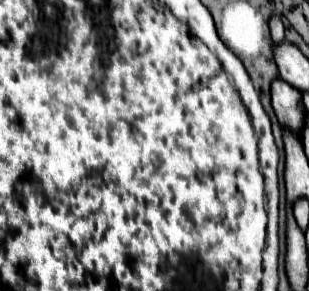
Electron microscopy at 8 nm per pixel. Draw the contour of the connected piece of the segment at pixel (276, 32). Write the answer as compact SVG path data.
M273 16L269 20L269 28L271 28L271 38L275 44L283 44L285 42L285 26L281 22L279 16Z

